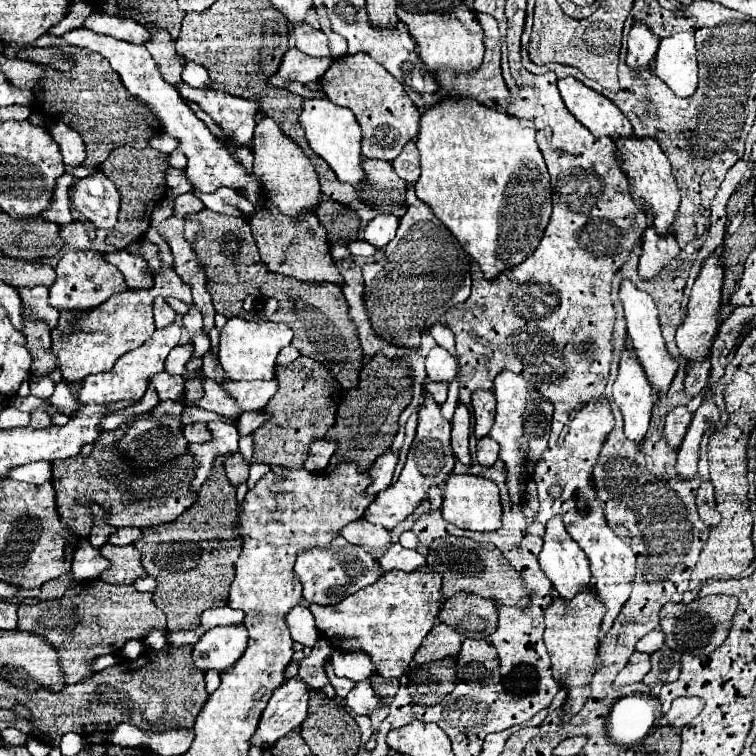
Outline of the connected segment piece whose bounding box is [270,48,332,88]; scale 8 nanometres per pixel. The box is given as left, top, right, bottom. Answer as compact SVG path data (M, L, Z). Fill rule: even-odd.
M290 48L284 54L280 70L270 78L270 84L284 88L286 80L296 80L302 84L316 82L324 76L324 72L328 70L330 64L332 64L332 58L314 58L296 48Z

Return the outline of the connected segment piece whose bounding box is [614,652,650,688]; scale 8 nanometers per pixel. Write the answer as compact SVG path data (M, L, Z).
M634 652L630 662L626 664L626 668L616 676L614 688L634 684L634 682L642 682L642 678L648 670L650 670L650 656L644 652Z

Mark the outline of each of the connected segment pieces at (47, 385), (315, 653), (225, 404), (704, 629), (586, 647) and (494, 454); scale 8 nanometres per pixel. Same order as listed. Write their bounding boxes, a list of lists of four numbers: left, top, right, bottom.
[[30,376,56,400],[298,640,334,690],[196,378,242,420],[660,596,736,654],[544,590,604,722],[476,438,500,466]]

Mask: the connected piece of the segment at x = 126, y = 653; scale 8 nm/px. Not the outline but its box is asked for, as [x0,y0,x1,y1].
[122,640,144,660]

